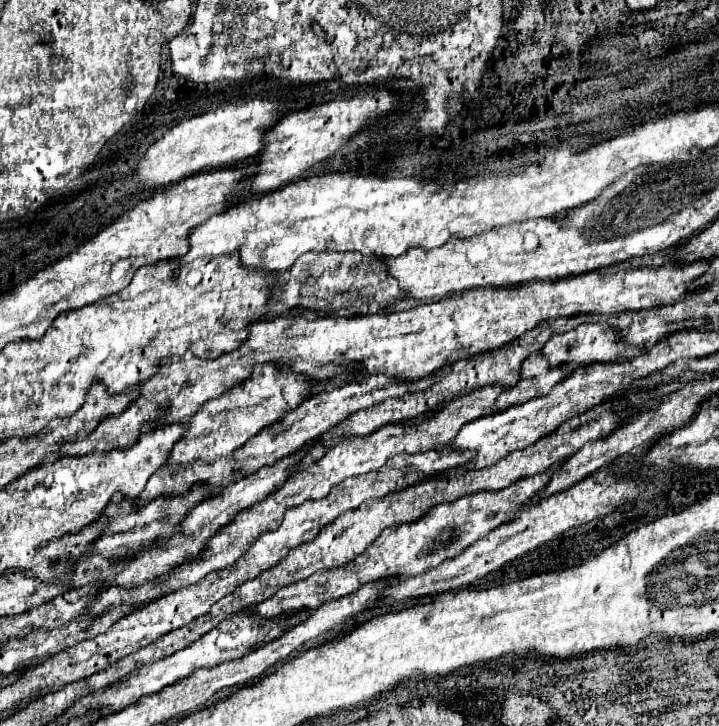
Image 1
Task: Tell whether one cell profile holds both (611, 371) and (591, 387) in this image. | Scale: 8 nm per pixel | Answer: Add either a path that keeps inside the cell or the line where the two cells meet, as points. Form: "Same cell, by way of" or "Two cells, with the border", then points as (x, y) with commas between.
Same cell, by way of (589, 383)

